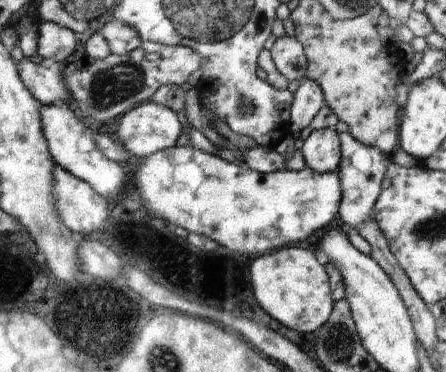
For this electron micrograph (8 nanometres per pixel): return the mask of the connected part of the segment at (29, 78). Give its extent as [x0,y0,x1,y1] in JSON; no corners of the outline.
[19,57,70,105]

